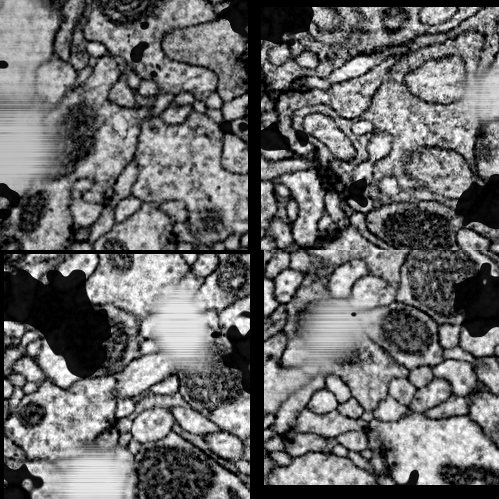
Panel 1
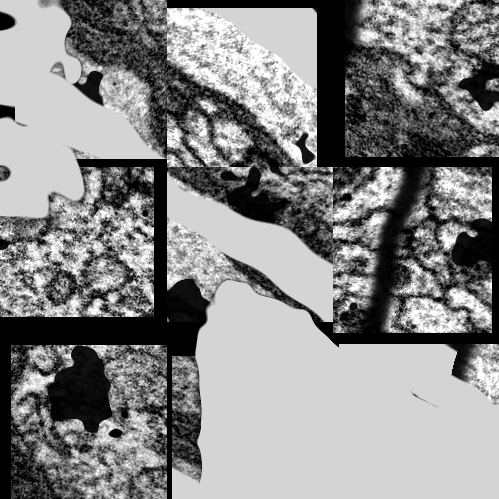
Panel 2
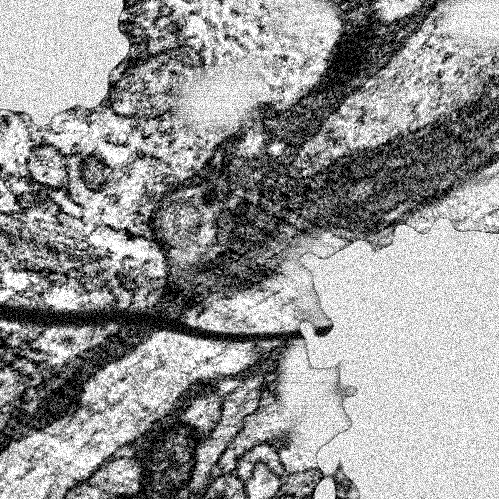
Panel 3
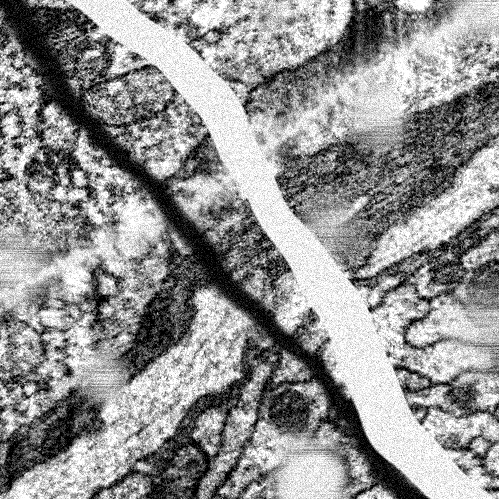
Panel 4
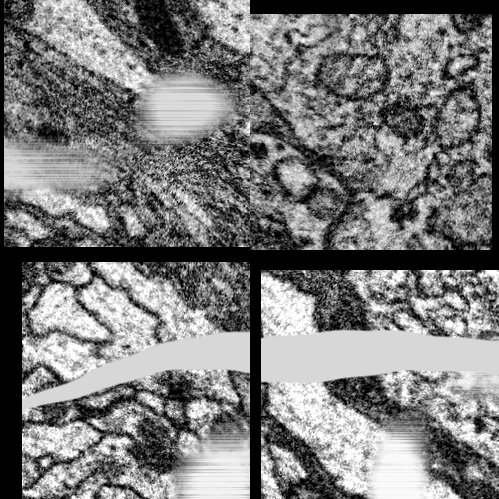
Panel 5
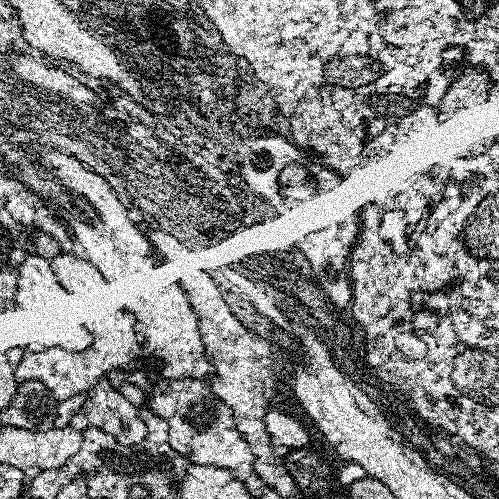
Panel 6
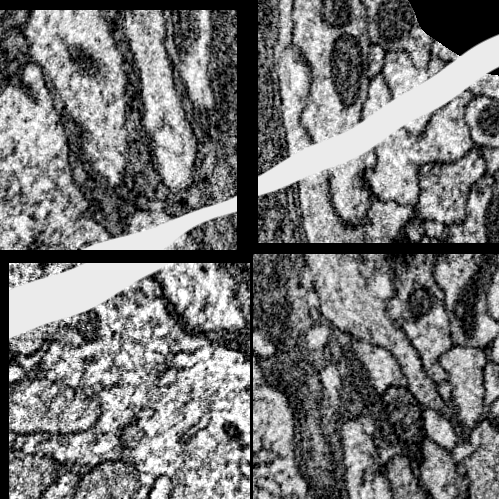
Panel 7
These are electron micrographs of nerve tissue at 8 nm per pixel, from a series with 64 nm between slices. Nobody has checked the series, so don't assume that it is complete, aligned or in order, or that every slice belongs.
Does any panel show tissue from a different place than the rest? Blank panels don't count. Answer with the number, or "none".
1

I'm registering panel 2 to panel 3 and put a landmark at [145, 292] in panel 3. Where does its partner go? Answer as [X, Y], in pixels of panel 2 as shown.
[29, 422]

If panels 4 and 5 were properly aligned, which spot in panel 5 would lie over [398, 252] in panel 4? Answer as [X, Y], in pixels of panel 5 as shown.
[94, 227]

